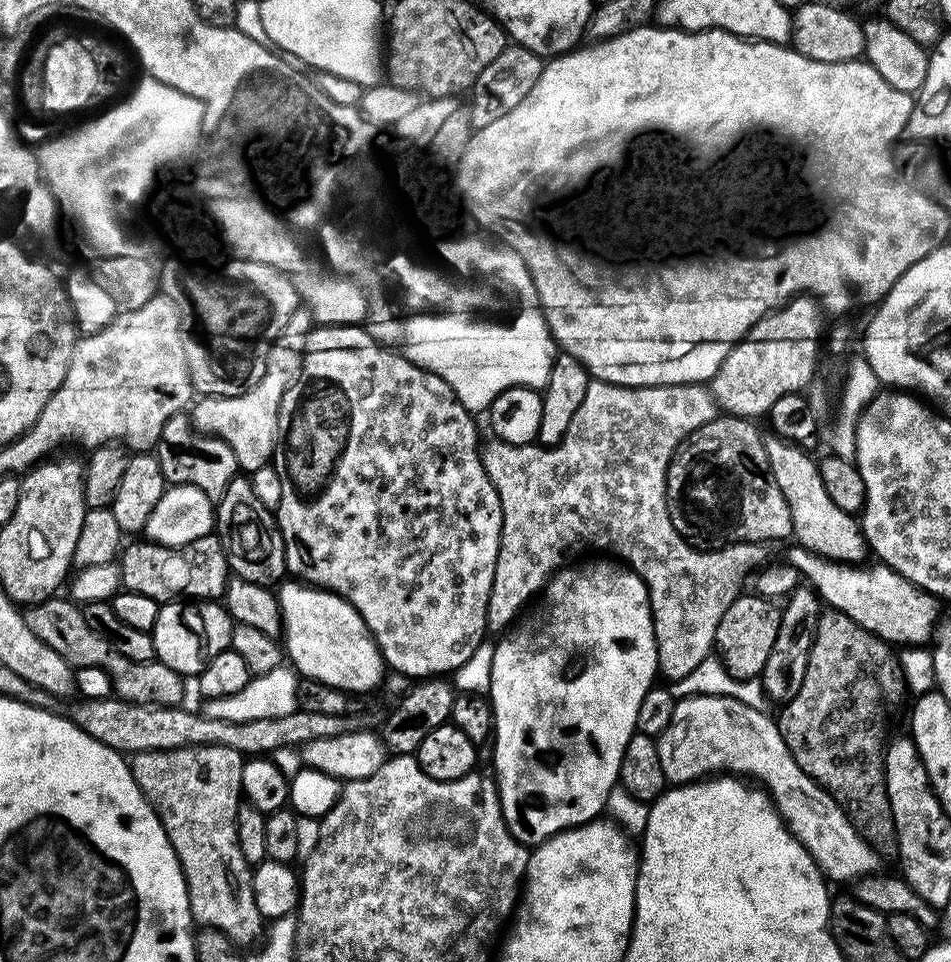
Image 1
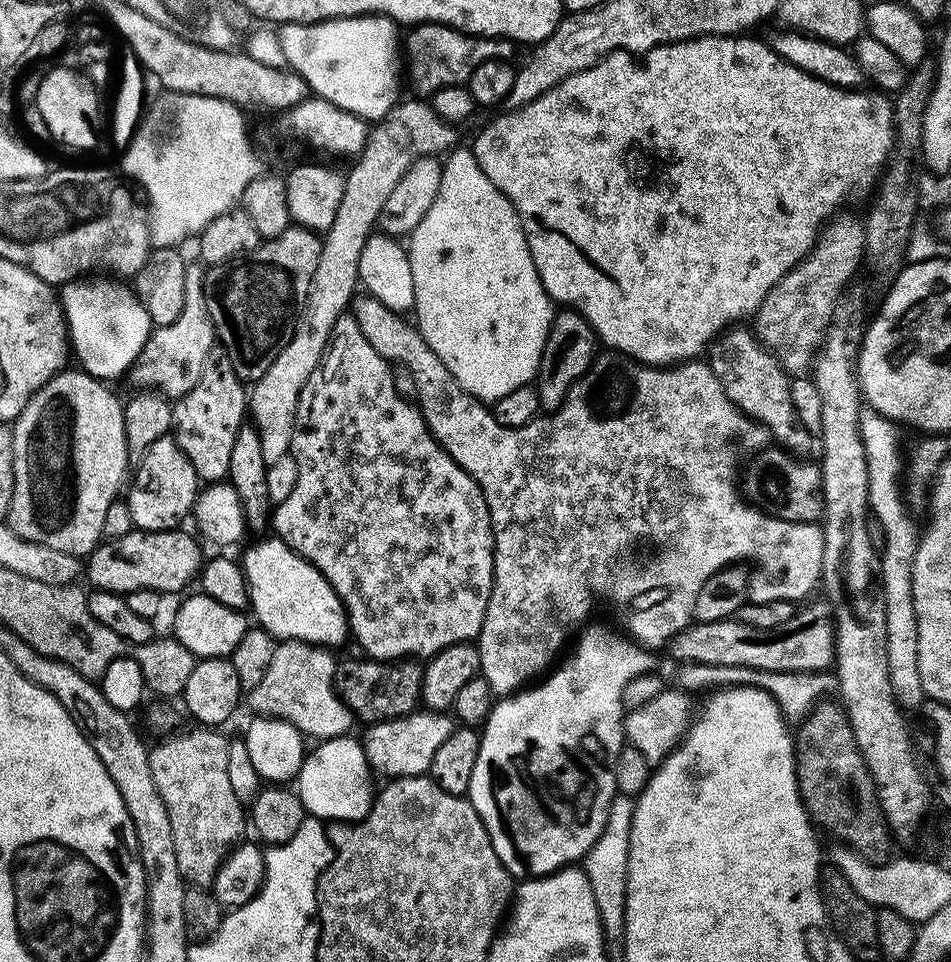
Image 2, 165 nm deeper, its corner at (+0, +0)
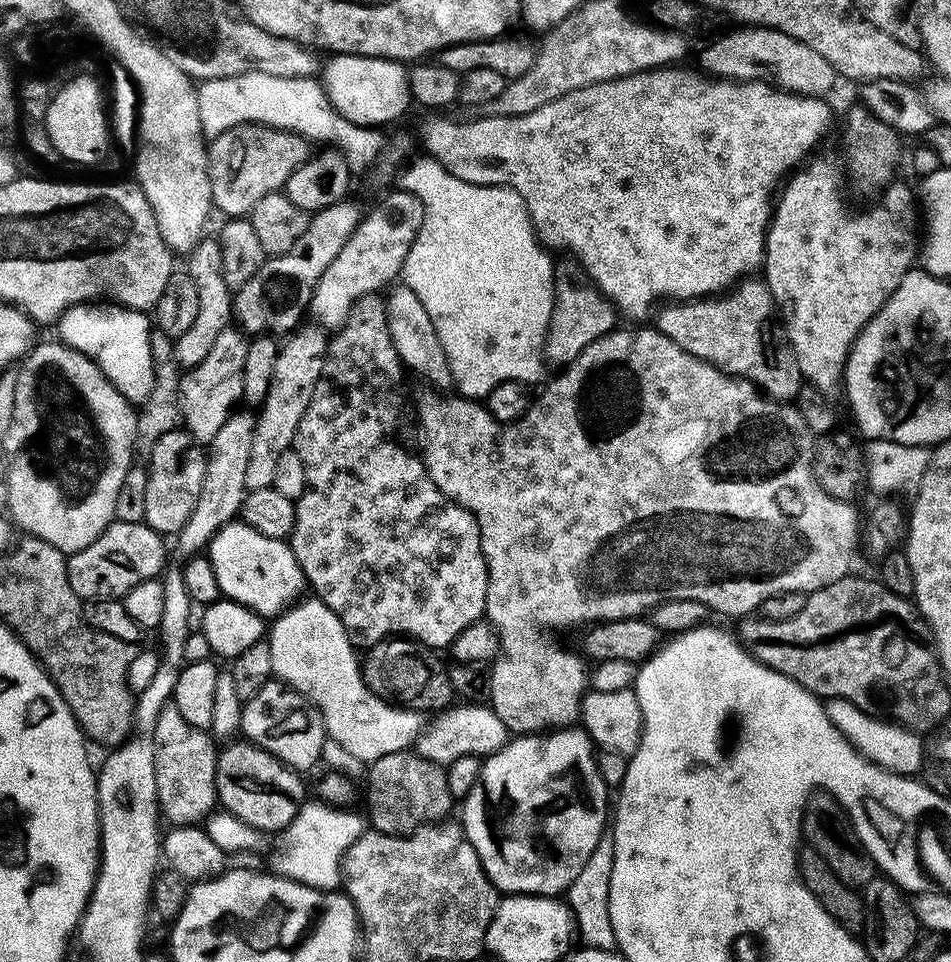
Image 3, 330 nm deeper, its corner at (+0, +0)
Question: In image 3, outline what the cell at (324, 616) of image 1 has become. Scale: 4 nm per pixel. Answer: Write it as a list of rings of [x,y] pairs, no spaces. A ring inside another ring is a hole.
[[[233,522],[219,528],[208,543],[206,555],[212,562],[221,593],[254,609],[259,616],[275,618],[305,595],[304,571],[298,566],[291,547],[284,540],[260,534],[246,523]]]

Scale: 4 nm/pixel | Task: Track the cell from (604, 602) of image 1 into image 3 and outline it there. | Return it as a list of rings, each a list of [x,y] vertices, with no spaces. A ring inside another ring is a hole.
[[[569,726],[559,730],[549,731],[547,734],[520,734],[509,739],[503,748],[499,748],[492,756],[487,757],[480,765],[480,780],[470,790],[470,794],[464,797],[464,820],[462,827],[470,846],[478,854],[478,858],[484,867],[484,873],[490,878],[492,885],[504,894],[519,894],[521,896],[550,896],[559,897],[567,893],[568,888],[578,878],[578,870],[586,866],[586,858],[594,854],[594,846],[606,834],[606,825],[610,820],[610,789],[600,776],[600,765],[597,753],[594,751],[592,737],[580,726]]]

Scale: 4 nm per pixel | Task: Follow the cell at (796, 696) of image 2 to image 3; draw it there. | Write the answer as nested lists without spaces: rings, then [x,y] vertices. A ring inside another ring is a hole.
[[[845,700],[827,701],[826,711],[830,722],[844,736],[844,739],[871,764],[882,766],[888,772],[896,772],[899,776],[912,776],[919,770],[920,763],[926,760],[925,745],[923,743],[920,745],[921,737],[912,729],[905,728],[903,724],[866,714],[858,710],[858,706]]]

